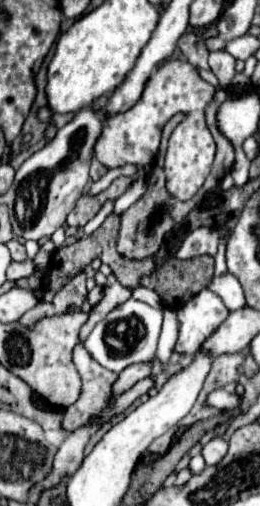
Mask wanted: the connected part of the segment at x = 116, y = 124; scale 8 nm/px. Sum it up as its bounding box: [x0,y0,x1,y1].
[96,59,216,201]

